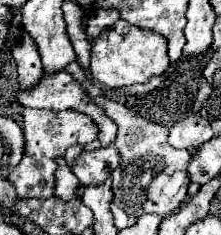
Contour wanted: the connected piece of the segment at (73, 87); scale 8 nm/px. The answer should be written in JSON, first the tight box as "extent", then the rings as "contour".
{"extent":[18,71,116,145],"contour":[[[62,71],[62,73],[54,73],[54,75],[44,75],[40,85],[34,87],[34,89],[28,89],[28,91],[18,91],[18,101],[24,105],[24,107],[36,107],[36,109],[54,109],[54,111],[64,111],[64,109],[74,109],[74,111],[80,111],[80,113],[86,113],[90,119],[94,119],[94,123],[98,125],[100,133],[98,133],[98,139],[102,145],[112,145],[114,139],[116,139],[116,123],[106,117],[104,109],[100,109],[92,97],[82,89],[82,85],[68,73],[68,71]]]}

